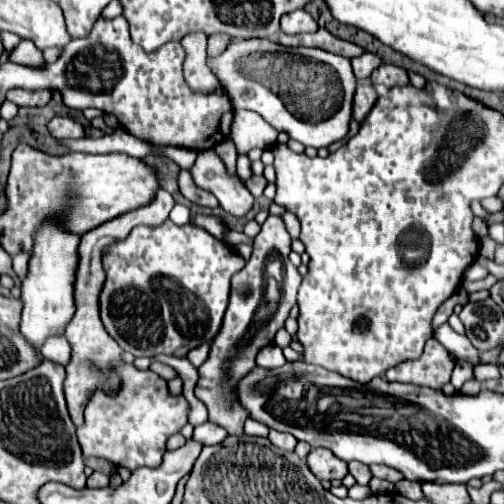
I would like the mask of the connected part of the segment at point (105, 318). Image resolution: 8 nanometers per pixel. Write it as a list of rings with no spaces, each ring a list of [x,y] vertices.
[[[168,219],[158,227],[134,227],[126,239],[104,249],[102,265],[106,281],[100,291],[100,319],[110,337],[134,357],[156,357],[160,353],[186,357],[190,349],[212,341],[220,331],[222,317],[228,307],[230,279],[246,265],[246,261],[236,253],[236,249],[194,223],[178,227]]]

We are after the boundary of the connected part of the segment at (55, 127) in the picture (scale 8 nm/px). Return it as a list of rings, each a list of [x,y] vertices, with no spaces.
[[[70,117],[50,119],[48,129],[56,139],[80,139],[80,137],[84,137],[84,127]]]

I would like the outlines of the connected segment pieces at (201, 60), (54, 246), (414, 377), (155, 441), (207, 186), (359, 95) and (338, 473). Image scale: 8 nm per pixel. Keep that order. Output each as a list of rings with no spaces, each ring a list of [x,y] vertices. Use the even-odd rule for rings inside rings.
[[[196,31],[186,35],[180,43],[186,49],[186,61],[184,61],[184,77],[186,83],[196,91],[210,91],[218,85],[214,75],[210,73],[206,65],[206,35]]]
[[[46,223],[36,233],[34,255],[30,257],[28,275],[22,281],[22,321],[20,333],[28,339],[28,343],[40,351],[48,337],[62,335],[66,323],[74,317],[74,271],[78,263],[78,243],[80,235],[72,235],[58,227],[56,223]]]
[[[434,337],[428,339],[424,353],[418,359],[402,361],[396,367],[386,371],[388,381],[402,381],[412,385],[426,385],[434,389],[442,389],[452,375],[454,359]]]
[[[118,363],[122,387],[116,397],[108,397],[96,391],[86,405],[86,423],[78,429],[78,441],[84,457],[108,459],[128,469],[148,466],[158,467],[162,462],[166,441],[188,423],[188,403],[182,395],[172,397],[166,381],[156,373],[138,371],[134,365]]]
[[[212,149],[198,153],[196,163],[190,167],[190,175],[194,183],[200,189],[210,191],[218,199],[220,207],[232,217],[242,219],[254,207],[252,193],[224,171],[224,163]]]
[[[368,81],[358,83],[356,93],[354,93],[354,103],[352,103],[352,115],[358,123],[368,115],[368,111],[374,107],[376,99],[378,99],[378,95],[376,95],[374,87]]]
[[[312,449],[308,455],[308,467],[320,481],[344,479],[348,475],[348,465],[326,449]]]

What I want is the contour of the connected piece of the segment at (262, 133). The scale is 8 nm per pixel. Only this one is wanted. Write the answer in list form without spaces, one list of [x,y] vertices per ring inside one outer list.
[[[236,109],[230,139],[234,141],[238,153],[248,153],[250,149],[272,149],[276,145],[278,131],[258,117],[254,111]]]

